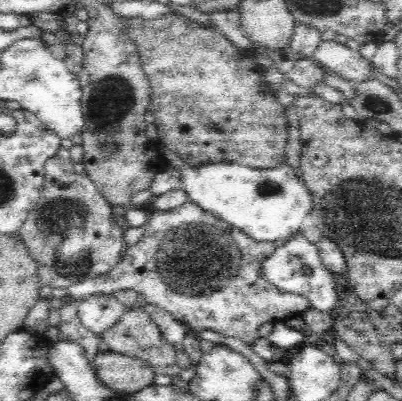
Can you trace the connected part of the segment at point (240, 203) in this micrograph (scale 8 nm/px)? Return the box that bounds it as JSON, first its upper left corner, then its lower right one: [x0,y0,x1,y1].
[157,143,314,241]

